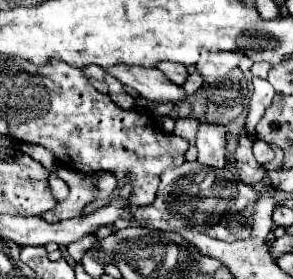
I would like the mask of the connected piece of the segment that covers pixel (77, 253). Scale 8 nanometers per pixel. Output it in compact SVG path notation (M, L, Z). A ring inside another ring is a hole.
M86 236L86 238L82 238L80 242L69 244L66 250L69 256L72 256L72 258L74 258L75 262L80 263L88 246L90 246L90 238Z

